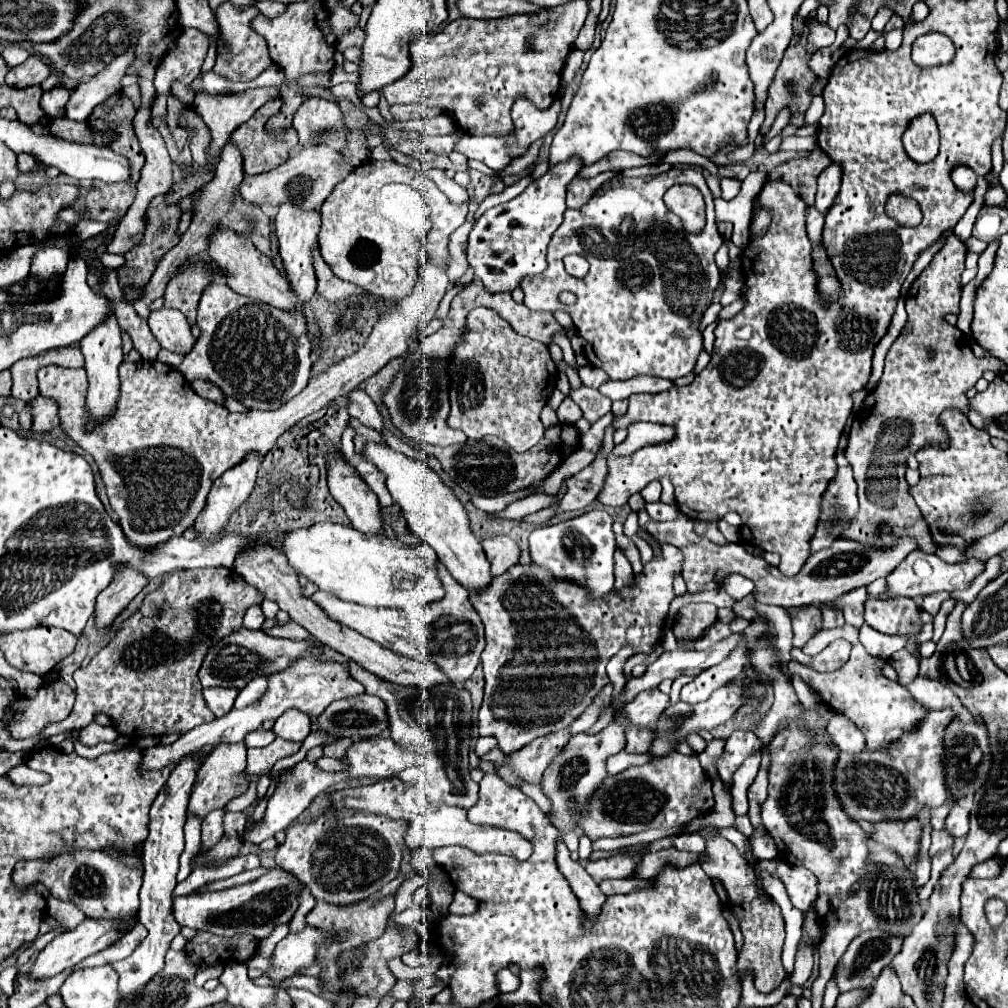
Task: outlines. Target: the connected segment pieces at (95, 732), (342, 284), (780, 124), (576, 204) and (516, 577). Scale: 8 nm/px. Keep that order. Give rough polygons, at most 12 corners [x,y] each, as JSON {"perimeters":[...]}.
{"perimeters":[[[91,723],[79,729],[83,745],[101,741],[117,741],[129,745],[129,739],[119,735],[111,725],[101,727]],[[313,253],[317,293],[329,301],[367,293],[365,289],[337,279],[321,259]],[[781,109],[763,139],[775,137],[791,119],[791,109]],[[619,171],[593,179],[575,177],[567,185],[567,207],[581,209],[591,195]],[[683,553],[593,601],[531,563],[471,595],[479,735],[569,727],[661,643]]]}

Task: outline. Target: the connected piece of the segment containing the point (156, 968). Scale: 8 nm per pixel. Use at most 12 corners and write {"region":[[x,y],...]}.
{"region":[[199,757],[151,805],[139,921],[149,935],[113,963],[133,1003],[181,931],[173,889]]}

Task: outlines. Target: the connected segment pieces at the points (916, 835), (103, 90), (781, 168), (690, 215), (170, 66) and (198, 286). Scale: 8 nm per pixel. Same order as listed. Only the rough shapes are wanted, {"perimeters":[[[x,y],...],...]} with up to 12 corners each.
{"perimeters":[[[879,821],[871,839],[907,869],[917,861],[923,821]],[[133,53],[113,59],[105,71],[83,81],[65,117],[87,121],[95,105],[119,91]],[[813,149],[777,165],[769,179],[799,187],[811,203],[831,157]],[[673,185],[665,205],[689,233],[705,225],[703,195],[695,185]],[[185,29],[157,67],[151,121],[166,115],[169,87],[189,85],[207,55],[207,37]],[[201,263],[177,273],[163,307],[195,325],[197,305],[213,269]]]}

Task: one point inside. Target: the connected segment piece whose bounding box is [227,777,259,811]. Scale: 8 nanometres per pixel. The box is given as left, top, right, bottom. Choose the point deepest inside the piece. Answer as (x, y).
(239, 803)

